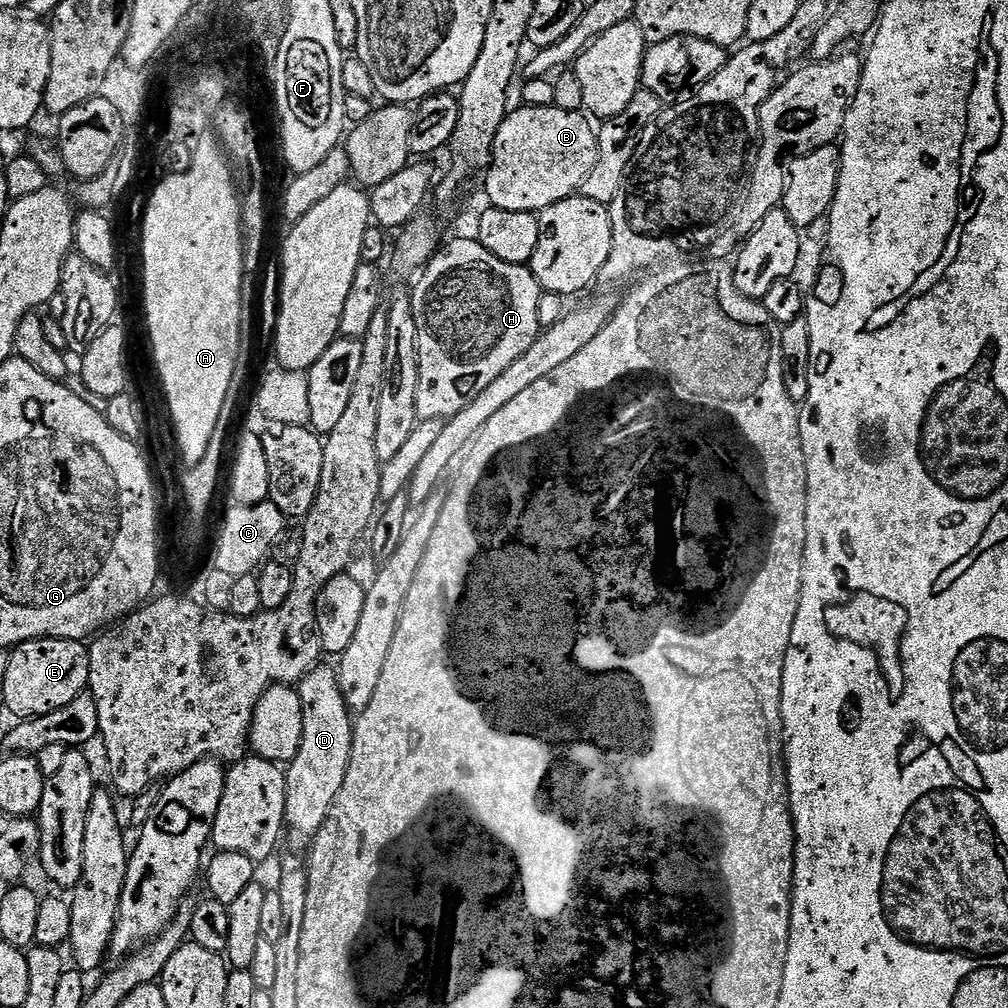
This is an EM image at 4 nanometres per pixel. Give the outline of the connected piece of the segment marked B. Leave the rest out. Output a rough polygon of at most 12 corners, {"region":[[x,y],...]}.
{"region":[[509,111],[487,203],[539,214],[577,195],[600,157],[583,111]]}

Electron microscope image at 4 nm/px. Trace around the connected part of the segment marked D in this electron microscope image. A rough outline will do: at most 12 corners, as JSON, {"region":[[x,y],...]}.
{"region":[[336,672],[298,681],[302,742],[286,768],[284,822],[318,834],[332,805],[312,800],[350,766],[354,716]]}

